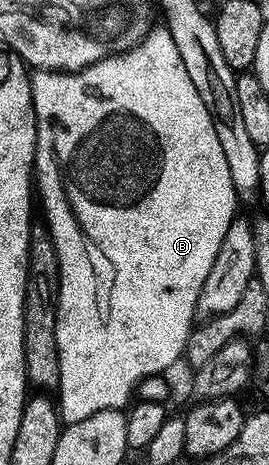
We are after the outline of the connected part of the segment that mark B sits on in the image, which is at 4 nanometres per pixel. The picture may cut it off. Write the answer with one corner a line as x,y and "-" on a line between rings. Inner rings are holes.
157,28
153,33
133,50
128,50
126,54
118,54
116,58
109,58
106,62
97,63
94,66
87,67
86,70
77,73
53,73
51,71
38,70
32,75
33,84
33,107
37,117
37,164
35,167
35,190
39,195
39,202
45,205
44,217
47,219
48,226
52,230
54,244
57,246
58,260
61,265
60,290
57,294
57,336
58,352
61,357
61,387
59,389
59,411
60,416
69,426
79,424
99,412
108,410
124,411
126,407
134,401
138,393
140,384
145,378
159,377
168,375
168,370
178,361
179,363
185,357
185,346
189,343
189,336
195,329
195,319
197,318
197,305
199,296
203,292
203,284
207,284
207,276
219,256
219,248
223,248
223,240
227,232
233,227
235,219
238,217
239,201
237,198
235,184
231,180
231,169
227,166
227,159
223,154
222,145
219,144
218,133
215,132
215,125
212,123
211,112
207,110
207,105
203,102
199,92
195,88
195,83
191,76
187,76
187,64
183,64
183,56
179,56
179,48
175,48
175,40
171,37
168,29
-
182,82
185,90
180,90
177,85

